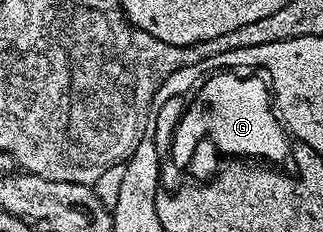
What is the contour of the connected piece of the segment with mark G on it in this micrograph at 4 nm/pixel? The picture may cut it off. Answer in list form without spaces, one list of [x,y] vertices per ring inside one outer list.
[[[219,72],[201,83],[197,91],[198,97],[177,119],[172,145],[168,149],[175,167],[187,167],[184,156],[192,158],[194,148],[204,138],[228,156],[272,158],[278,162],[291,157],[290,138],[272,107],[269,85],[263,77],[252,76],[255,75]]]

